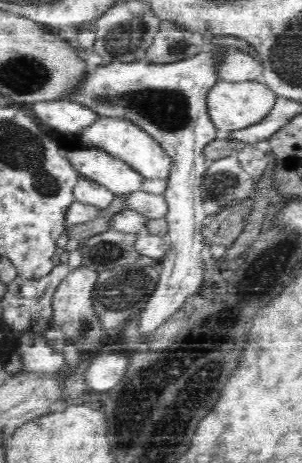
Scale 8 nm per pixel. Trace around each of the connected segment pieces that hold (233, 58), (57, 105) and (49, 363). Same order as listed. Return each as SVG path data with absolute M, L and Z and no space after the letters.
M231 50L222 68L220 79L228 82L258 81L263 76L262 63L255 57L238 50Z
M72 98L35 102L32 114L40 122L56 128L60 133L74 135L77 135L83 126L92 122L97 115L92 107Z
M36 331L22 334L19 341L19 352L22 356L23 370L49 373L65 365L62 349L50 346L44 335Z

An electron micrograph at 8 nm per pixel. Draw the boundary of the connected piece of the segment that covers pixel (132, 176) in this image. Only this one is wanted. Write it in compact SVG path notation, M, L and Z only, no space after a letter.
M74 146L65 147L64 153L81 176L96 180L114 195L140 191L147 180L139 170L106 151Z

